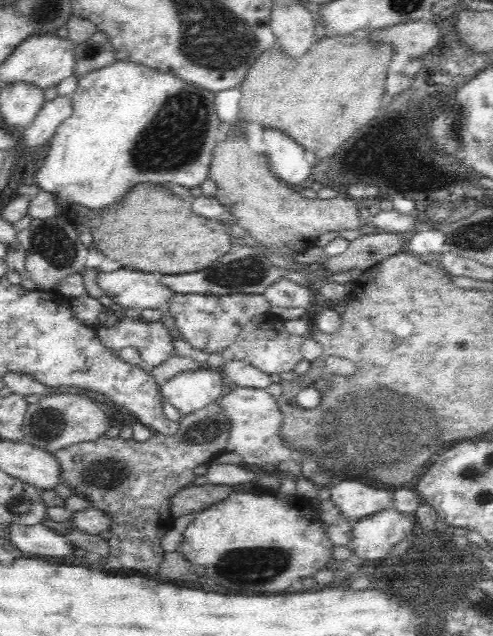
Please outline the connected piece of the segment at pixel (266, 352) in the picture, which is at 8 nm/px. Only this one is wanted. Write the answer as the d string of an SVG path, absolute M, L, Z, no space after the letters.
M259 314L255 317L253 325L246 325L241 333L236 336L234 343L224 348L219 355L224 359L224 363L228 361L241 361L254 367L268 375L276 375L288 373L298 361L302 361L303 357L300 352L300 343L303 338L293 336L285 331L285 320L280 319L278 315Z

